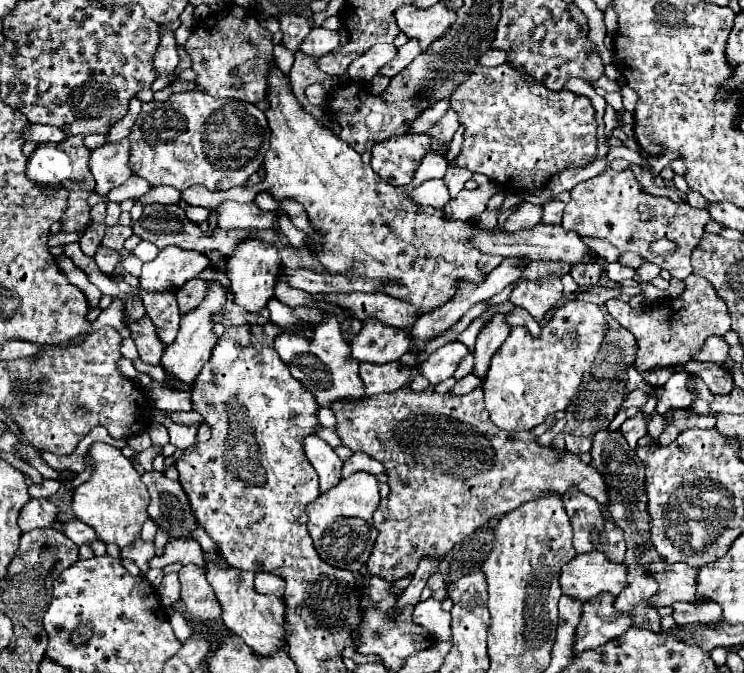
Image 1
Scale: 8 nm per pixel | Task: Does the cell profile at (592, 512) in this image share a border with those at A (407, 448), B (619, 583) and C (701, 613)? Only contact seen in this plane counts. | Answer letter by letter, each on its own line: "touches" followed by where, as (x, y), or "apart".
A: touches (585, 493)
B: touches (584, 552)
C: apart

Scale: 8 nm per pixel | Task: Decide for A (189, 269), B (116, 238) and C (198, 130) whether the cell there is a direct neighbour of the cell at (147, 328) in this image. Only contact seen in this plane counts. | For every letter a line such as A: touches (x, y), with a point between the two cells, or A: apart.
A: apart
B: apart
C: apart

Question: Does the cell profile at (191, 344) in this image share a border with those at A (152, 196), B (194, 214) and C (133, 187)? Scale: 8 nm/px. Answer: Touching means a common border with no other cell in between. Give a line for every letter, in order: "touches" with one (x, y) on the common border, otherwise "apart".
A: apart
B: apart
C: apart

